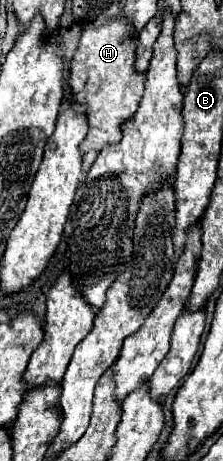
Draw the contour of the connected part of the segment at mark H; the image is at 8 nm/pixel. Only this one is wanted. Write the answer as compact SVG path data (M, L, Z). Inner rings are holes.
M115 19L105 25L89 23L83 29L77 53L69 65L69 89L75 103L85 105L85 115L89 121L89 133L81 143L81 153L99 153L101 147L121 141L121 125L133 117L143 97L145 75L137 73L135 63L135 43L129 39L129 27Z

